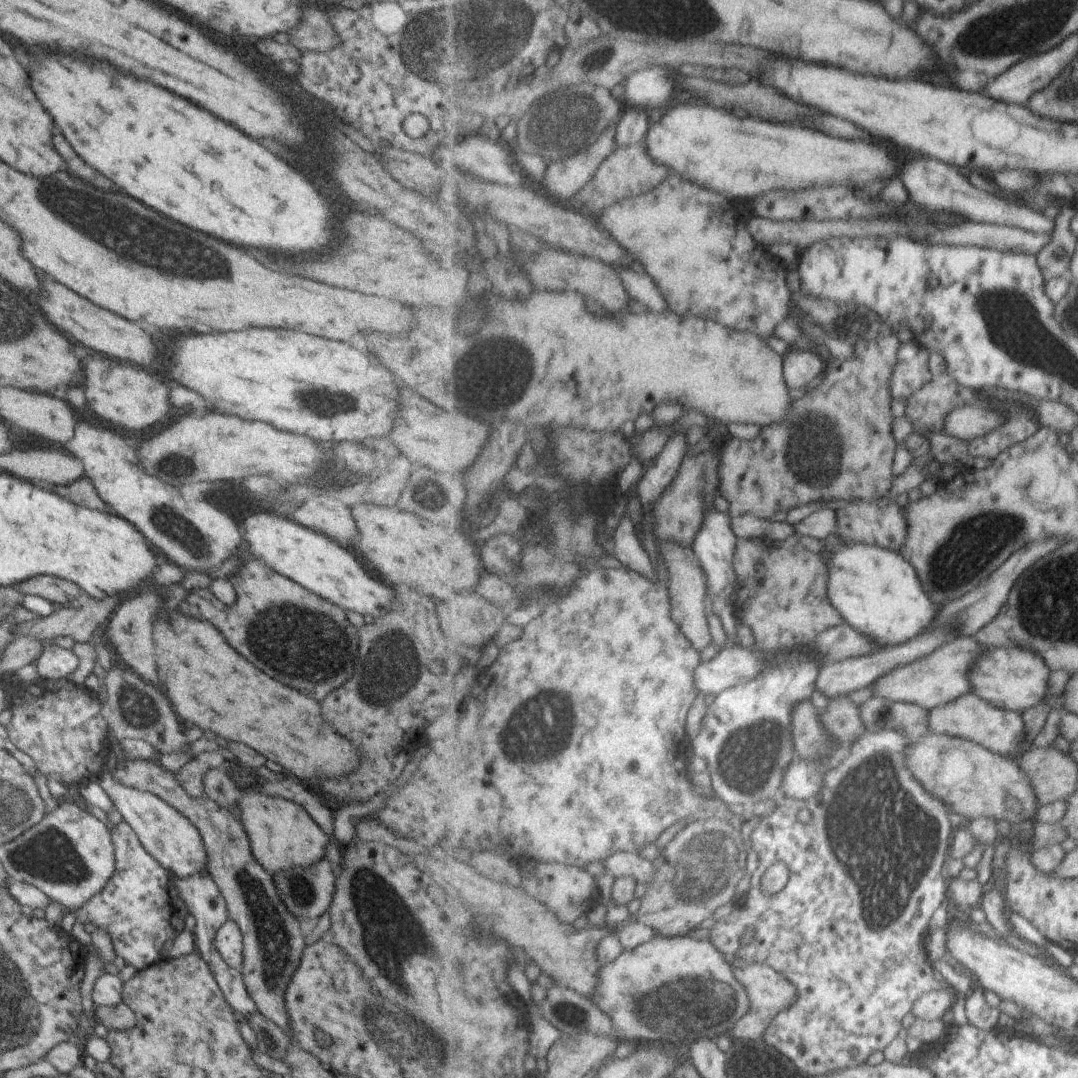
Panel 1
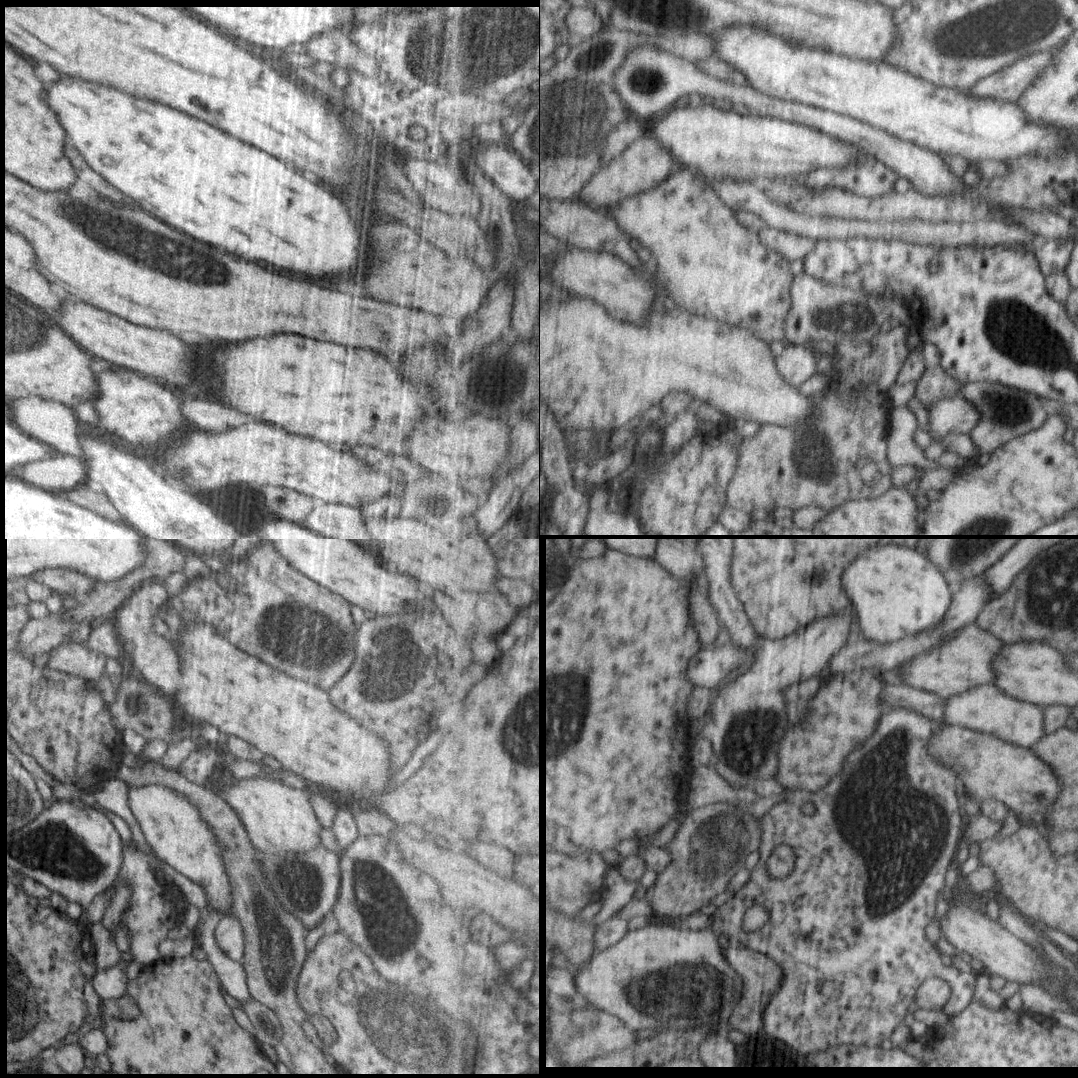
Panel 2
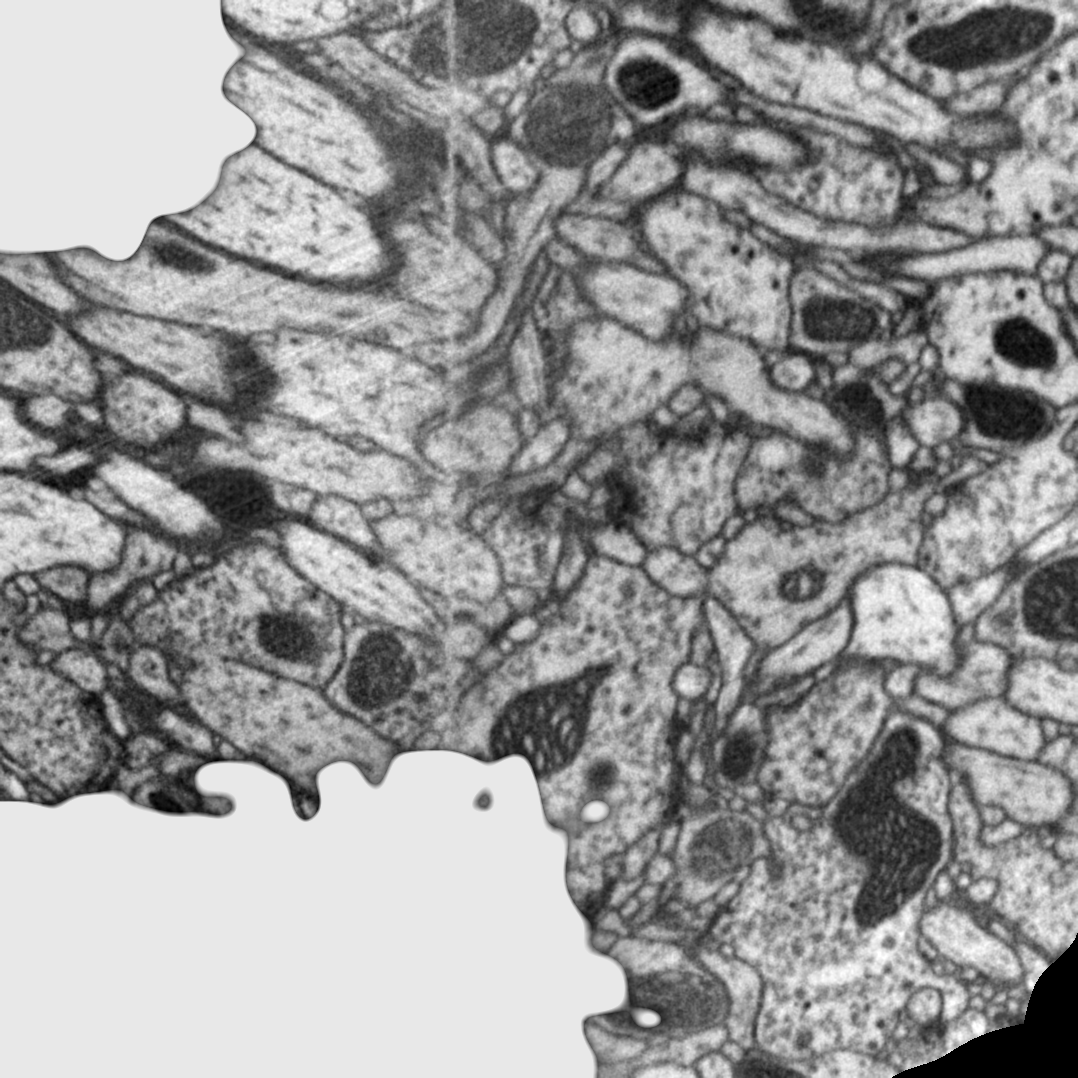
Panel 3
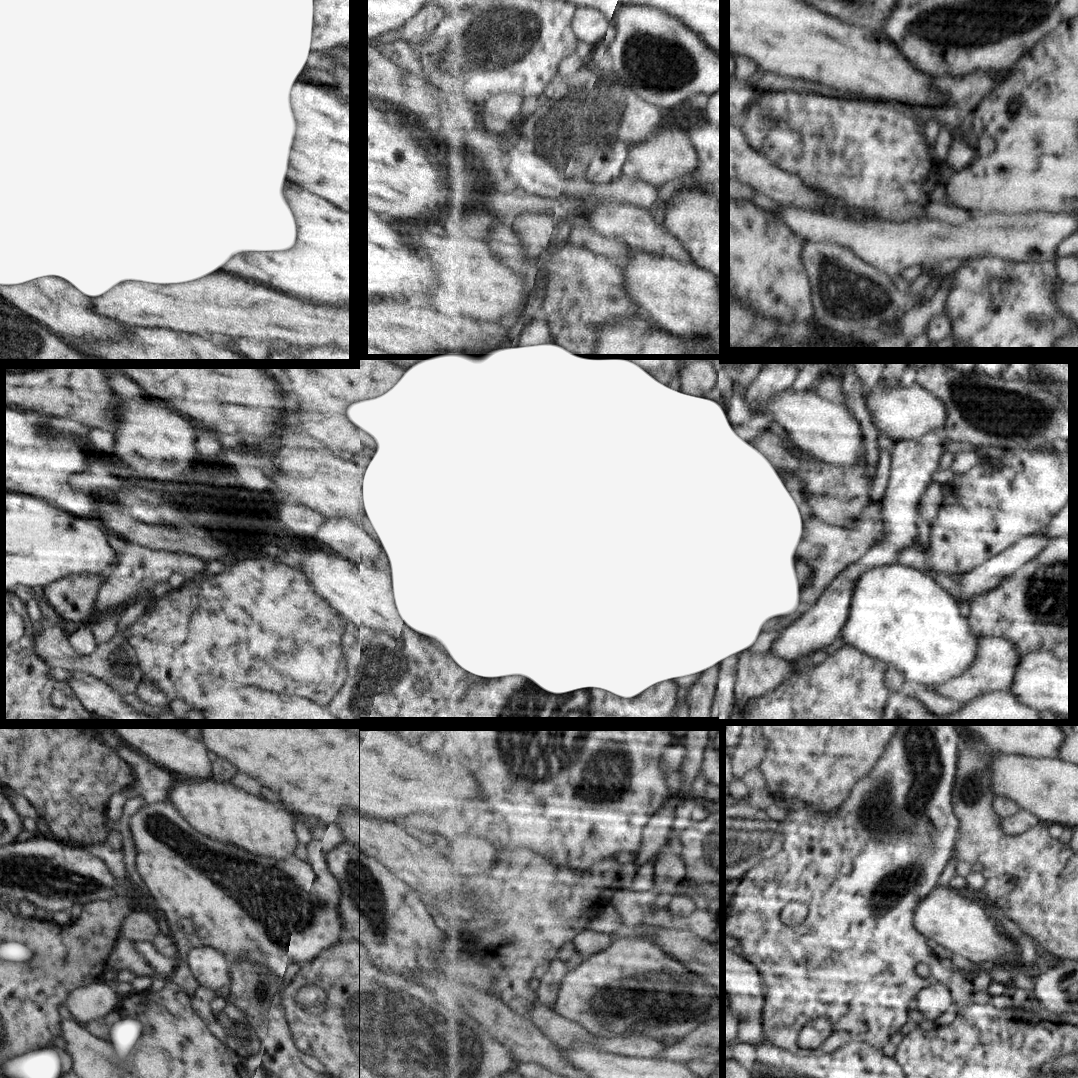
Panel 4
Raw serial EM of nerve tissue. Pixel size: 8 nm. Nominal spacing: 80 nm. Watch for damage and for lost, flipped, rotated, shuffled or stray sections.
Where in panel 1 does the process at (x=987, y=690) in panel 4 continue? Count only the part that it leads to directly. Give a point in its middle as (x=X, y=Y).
(x=935, y=681)

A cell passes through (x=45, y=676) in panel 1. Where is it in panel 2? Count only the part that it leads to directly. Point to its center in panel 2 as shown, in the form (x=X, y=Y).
(x=72, y=658)

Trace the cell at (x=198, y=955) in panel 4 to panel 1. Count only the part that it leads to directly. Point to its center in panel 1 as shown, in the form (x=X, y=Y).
(x=229, y=940)

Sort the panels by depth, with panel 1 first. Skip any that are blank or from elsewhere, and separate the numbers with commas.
1, 2, 3, 4

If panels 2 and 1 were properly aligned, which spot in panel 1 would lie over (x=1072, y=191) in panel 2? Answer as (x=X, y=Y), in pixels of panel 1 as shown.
(x=1072, y=196)

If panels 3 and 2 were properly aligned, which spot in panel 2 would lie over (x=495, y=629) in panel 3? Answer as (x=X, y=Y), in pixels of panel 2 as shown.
(x=502, y=624)

